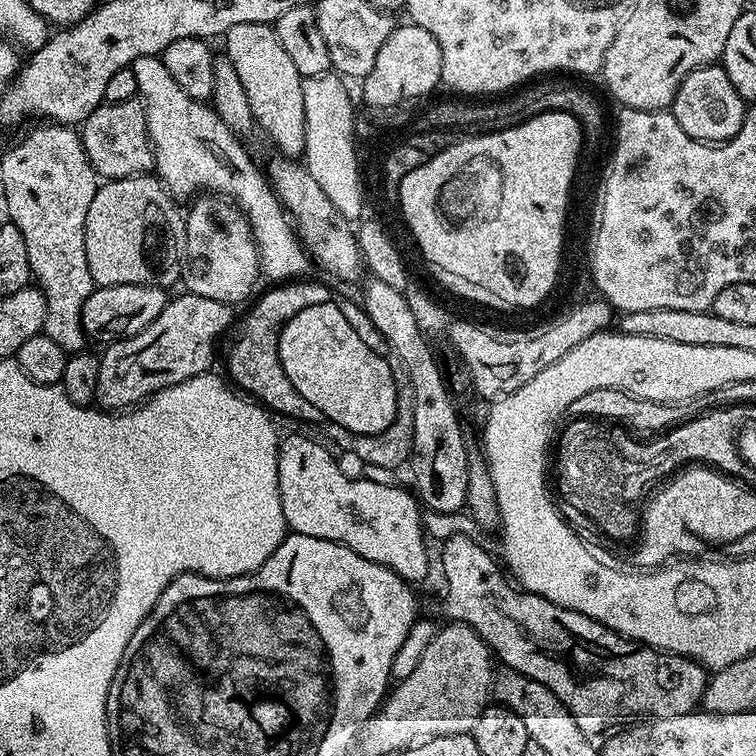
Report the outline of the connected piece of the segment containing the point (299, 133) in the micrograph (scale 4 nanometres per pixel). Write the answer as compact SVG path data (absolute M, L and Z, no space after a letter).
M239 24L226 34L228 49L226 55L231 64L236 65L238 78L246 86L246 98L250 98L250 110L256 119L257 129L265 132L276 143L277 153L288 158L296 158L304 151L304 111L302 110L302 78L294 61L282 50L272 24Z

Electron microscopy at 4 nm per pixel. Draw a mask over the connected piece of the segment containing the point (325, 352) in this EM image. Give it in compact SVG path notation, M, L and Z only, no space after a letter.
M335 302L311 304L306 306L306 310L298 310L298 314L288 319L278 335L278 358L282 370L286 372L286 378L290 378L290 386L294 386L294 390L302 394L302 398L306 398L310 406L317 408L325 421L342 426L354 435L378 434L394 422L396 390L388 361L385 357L374 354L374 350L370 350L370 346L366 346L366 342L362 342L362 338L354 334L348 313L338 310Z

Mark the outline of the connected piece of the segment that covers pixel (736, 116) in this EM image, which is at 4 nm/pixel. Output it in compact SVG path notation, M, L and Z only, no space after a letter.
M719 63L707 64L695 68L686 78L680 81L670 105L672 116L690 134L690 138L700 140L703 144L723 144L725 140L734 138L738 130L742 130L746 102L734 90L730 78L726 78L726 70Z

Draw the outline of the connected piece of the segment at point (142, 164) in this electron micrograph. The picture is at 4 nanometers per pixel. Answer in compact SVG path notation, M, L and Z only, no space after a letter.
M139 99L113 104L102 102L84 119L79 133L97 177L110 181L126 179L127 176L143 176L153 171L152 144L148 140L144 105Z

